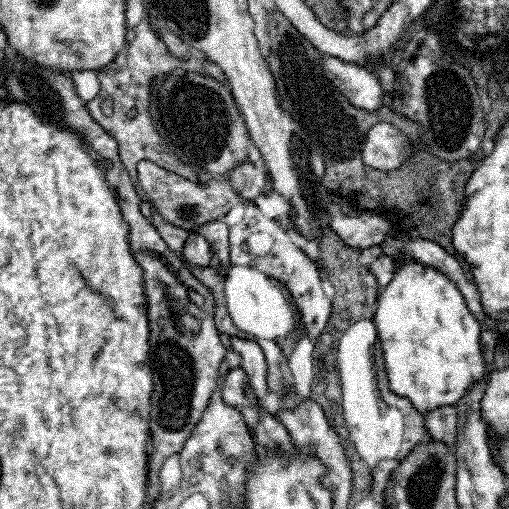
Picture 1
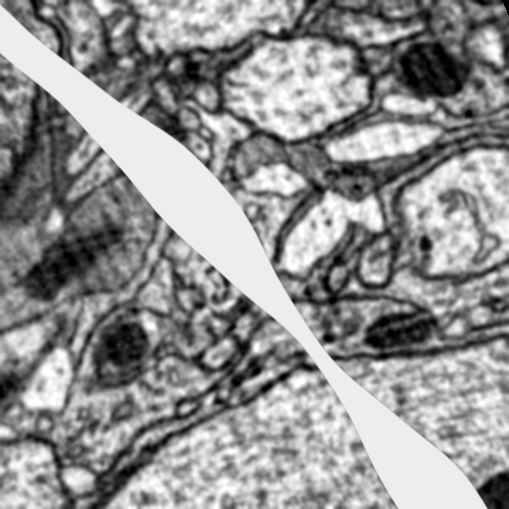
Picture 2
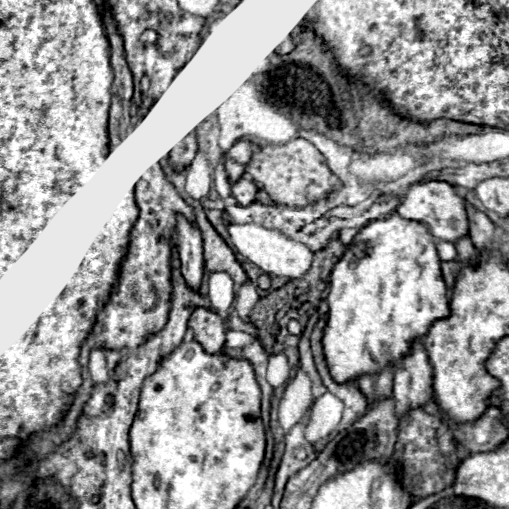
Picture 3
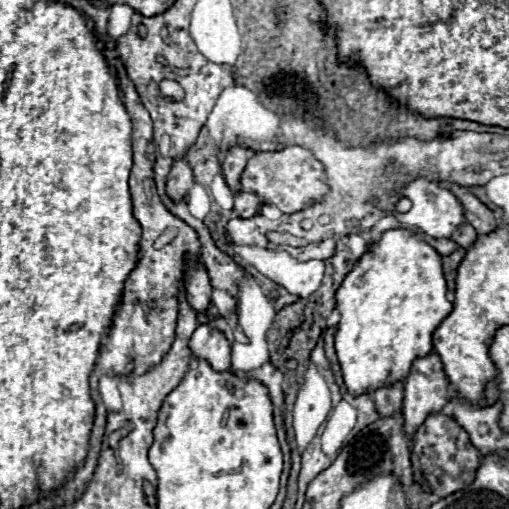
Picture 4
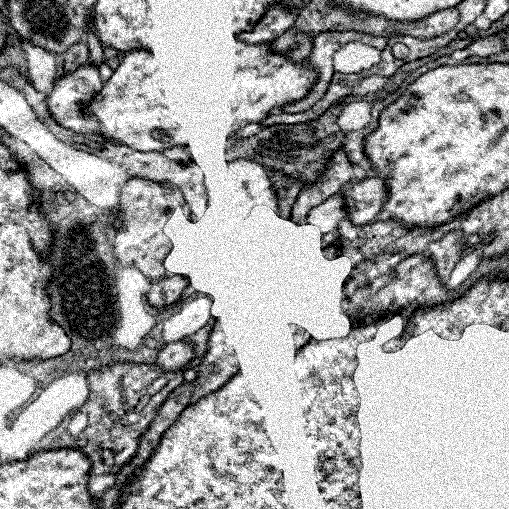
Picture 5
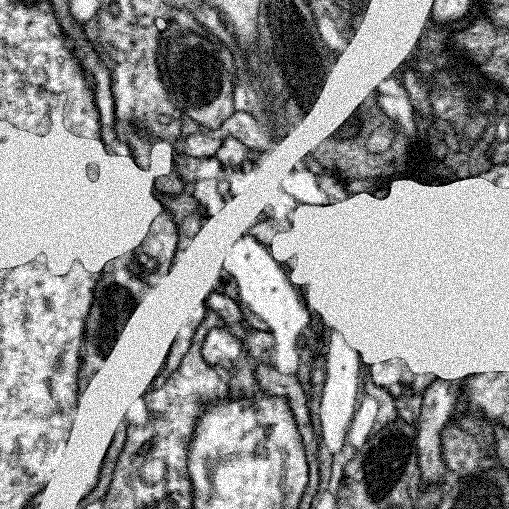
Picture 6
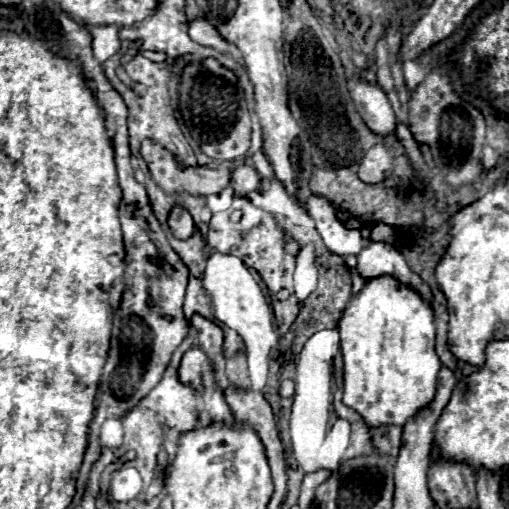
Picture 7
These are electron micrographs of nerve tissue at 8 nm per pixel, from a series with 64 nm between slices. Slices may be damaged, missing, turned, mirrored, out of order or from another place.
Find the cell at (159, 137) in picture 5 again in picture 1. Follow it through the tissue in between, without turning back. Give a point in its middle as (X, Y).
(431, 343)

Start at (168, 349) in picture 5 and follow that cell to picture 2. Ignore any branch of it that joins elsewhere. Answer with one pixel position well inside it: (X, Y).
(216, 355)

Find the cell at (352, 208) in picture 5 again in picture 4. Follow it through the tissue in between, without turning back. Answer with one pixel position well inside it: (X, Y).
(208, 343)

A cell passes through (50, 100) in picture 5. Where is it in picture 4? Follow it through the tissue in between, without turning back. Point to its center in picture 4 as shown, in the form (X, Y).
(436, 211)

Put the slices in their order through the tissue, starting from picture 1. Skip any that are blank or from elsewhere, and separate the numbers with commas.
1, 7, 6, 2, 4, 3, 5

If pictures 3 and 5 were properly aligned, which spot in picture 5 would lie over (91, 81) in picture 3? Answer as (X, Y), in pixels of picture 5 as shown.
(206, 428)

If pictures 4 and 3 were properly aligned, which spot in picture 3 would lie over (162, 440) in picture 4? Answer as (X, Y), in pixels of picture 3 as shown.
(143, 420)

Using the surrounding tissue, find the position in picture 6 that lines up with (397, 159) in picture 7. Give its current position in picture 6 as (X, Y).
(408, 134)

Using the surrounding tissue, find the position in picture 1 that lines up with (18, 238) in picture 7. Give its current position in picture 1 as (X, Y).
(40, 291)

